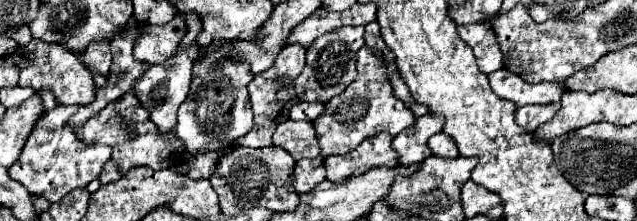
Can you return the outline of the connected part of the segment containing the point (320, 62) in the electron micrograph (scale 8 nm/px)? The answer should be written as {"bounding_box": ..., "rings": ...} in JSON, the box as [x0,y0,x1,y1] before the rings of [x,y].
{"bounding_box":[294,27,364,103],"rings":[[[338,27],[330,33],[320,35],[306,49],[306,67],[296,77],[294,89],[300,101],[324,103],[334,95],[340,95],[356,79],[356,53],[364,45],[364,27]]]}

